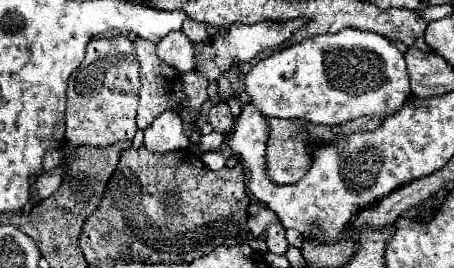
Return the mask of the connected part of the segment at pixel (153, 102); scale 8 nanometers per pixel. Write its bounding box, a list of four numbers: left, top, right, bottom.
[134,39,194,129]

